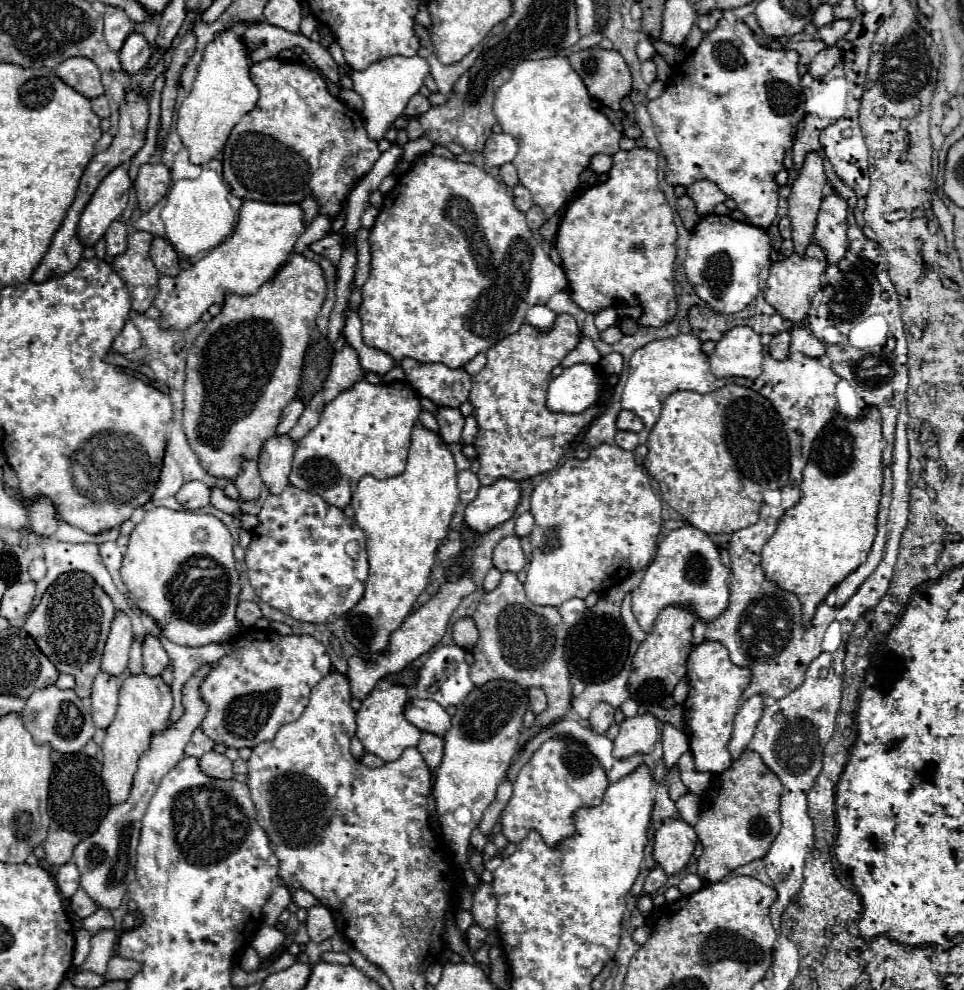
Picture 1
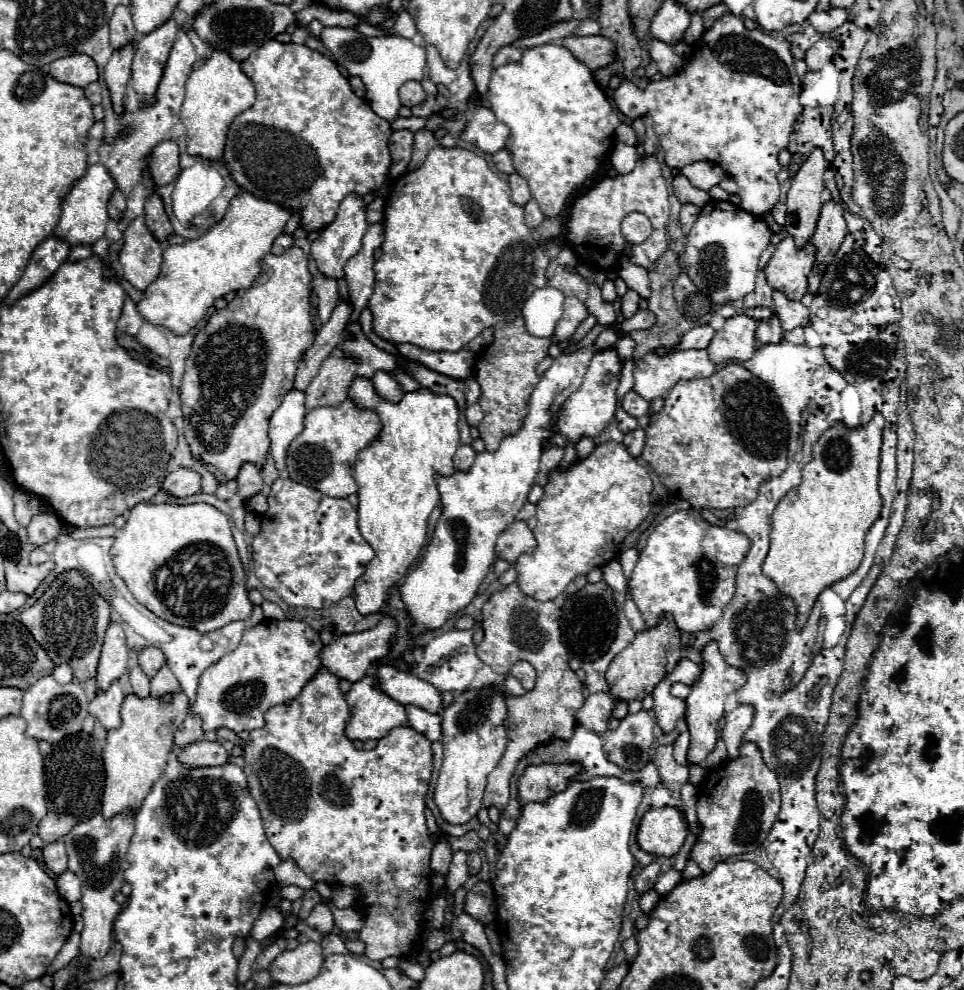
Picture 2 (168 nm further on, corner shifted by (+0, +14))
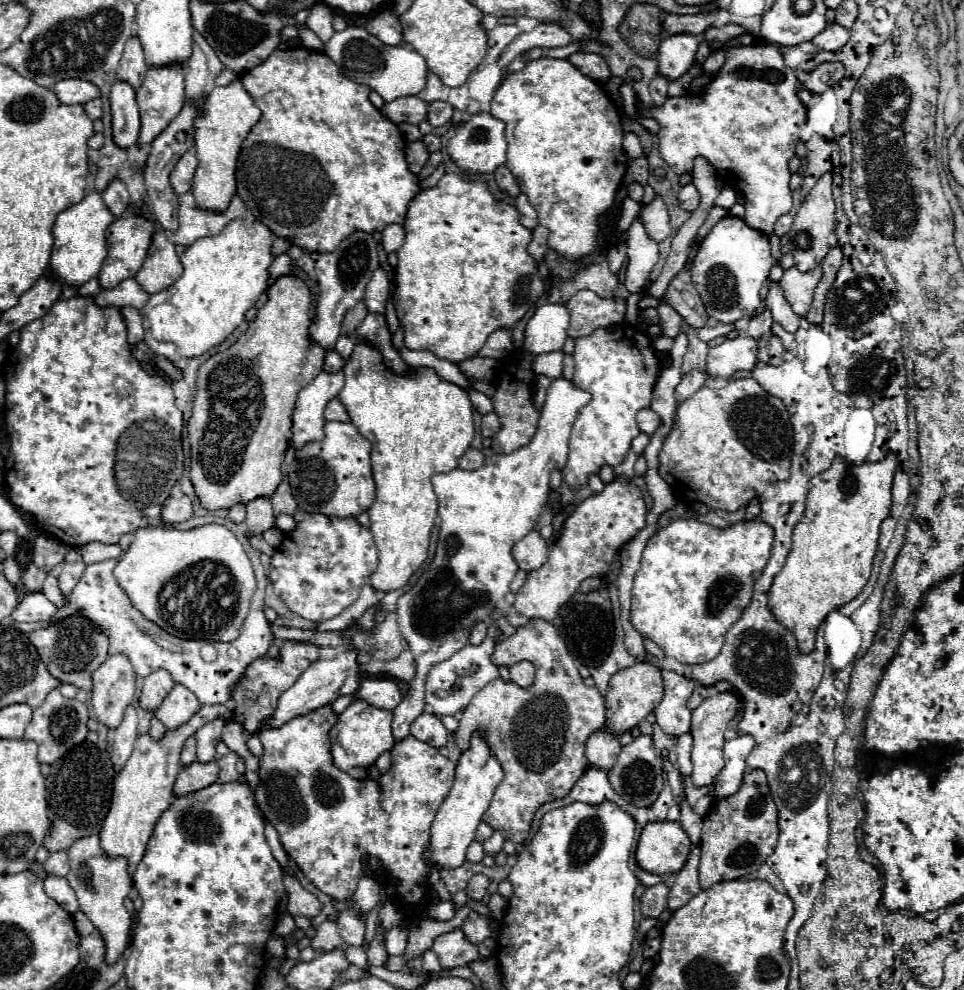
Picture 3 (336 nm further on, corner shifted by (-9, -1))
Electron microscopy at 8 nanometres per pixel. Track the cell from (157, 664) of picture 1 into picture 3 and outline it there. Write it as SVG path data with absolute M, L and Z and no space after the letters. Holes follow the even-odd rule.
M157 670L157 672L153 672L153 674L149 674L147 678L145 678L145 682L143 682L143 690L141 690L141 706L145 708L145 710L155 710L161 702L163 702L163 698L171 692L171 688L173 688L173 680L171 680L171 674L169 672L165 672L165 670Z

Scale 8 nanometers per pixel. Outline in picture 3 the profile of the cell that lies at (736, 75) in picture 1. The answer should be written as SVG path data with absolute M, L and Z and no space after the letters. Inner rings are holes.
M751 44L751 46L733 46L727 50L723 68L711 78L711 82L697 94L685 94L667 98L661 106L645 106L637 102L637 114L645 118L653 118L659 122L659 152L661 158L671 166L675 174L687 174L693 170L693 160L697 156L705 156L709 164L713 164L715 172L723 178L725 186L731 186L741 196L747 198L747 214L745 222L765 232L773 234L773 226L779 216L787 214L793 206L789 178L791 172L787 168L789 160L795 156L795 146L799 142L799 130L805 124L807 108L797 98L797 76L795 70L789 68L781 56L781 52L773 44Z

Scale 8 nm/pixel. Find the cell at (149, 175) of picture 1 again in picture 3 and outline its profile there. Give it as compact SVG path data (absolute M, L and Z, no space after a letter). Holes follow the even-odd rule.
M185 152L169 176L175 194L185 194L191 188L195 168L197 168L197 156L191 152Z

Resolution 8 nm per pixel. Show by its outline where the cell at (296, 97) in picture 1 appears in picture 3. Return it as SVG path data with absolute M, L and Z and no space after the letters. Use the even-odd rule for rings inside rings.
M291 48L291 50L275 50L263 64L257 68L249 70L247 74L241 76L241 82L245 90L253 96L255 104L261 108L263 116L261 120L251 128L249 136L245 138L239 160L237 160L237 192L243 198L243 202L249 206L253 216L263 222L275 236L289 238L295 246L301 246L307 252L333 252L341 240L351 236L353 232L375 232L383 230L387 224L403 224L405 214L407 214L407 204L411 198L421 190L419 188L419 178L407 168L405 162L405 140L399 132L399 128L387 120L371 102L369 102L369 88L363 84L357 84L343 76L339 68L329 60L327 54L323 52L313 52L307 48Z

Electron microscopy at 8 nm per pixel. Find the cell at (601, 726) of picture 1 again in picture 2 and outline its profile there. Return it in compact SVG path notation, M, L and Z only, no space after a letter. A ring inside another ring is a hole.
M590 693L586 697L586 703L578 709L576 721L594 731L596 735L604 735L608 731L608 721L612 717L614 699L608 693Z

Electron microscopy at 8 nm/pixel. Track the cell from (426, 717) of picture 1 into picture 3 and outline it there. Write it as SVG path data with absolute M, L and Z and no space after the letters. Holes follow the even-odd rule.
M365 678L355 696L363 698L375 708L385 710L395 710L397 704L403 700L399 686L391 678Z

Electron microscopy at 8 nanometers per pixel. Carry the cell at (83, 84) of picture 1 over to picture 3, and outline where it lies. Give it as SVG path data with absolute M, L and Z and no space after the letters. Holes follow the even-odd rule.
M77 78L61 80L53 86L53 90L63 104L85 104L85 102L101 96L99 88L93 82L77 80Z

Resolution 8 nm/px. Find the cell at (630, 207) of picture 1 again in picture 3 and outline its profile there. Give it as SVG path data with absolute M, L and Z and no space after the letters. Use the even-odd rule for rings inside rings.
M655 196L649 204L641 204L641 210L639 210L637 218L643 222L647 234L655 242L663 242L665 238L671 236L669 212L667 212L667 206L665 206L661 196Z

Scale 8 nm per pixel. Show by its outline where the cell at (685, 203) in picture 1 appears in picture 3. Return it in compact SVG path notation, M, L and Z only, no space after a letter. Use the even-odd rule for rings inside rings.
M693 184L683 186L681 192L679 192L679 206L681 206L683 210L693 212L693 210L697 208L697 204L699 204L699 194L697 194L695 186L693 186Z

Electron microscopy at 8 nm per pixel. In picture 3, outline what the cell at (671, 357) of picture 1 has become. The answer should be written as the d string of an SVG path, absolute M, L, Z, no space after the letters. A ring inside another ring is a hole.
M691 370L691 372L683 374L679 386L675 388L675 400L677 400L679 404L685 402L685 400L691 398L699 388L707 386L709 378L711 378L711 376L709 376L705 370Z

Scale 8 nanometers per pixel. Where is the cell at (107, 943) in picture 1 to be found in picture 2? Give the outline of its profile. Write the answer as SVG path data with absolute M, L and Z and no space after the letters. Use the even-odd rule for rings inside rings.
M134 813L116 815L112 819L104 819L102 815L94 815L88 821L82 821L74 825L66 835L66 853L68 853L68 869L76 873L82 881L82 917L84 917L84 929L82 929L82 947L80 953L88 957L104 957L112 945L112 927L116 921L116 915L120 913L120 905L114 901L114 895L120 891L124 883L124 871L128 869L126 863L126 851L130 845L130 839L134 835Z

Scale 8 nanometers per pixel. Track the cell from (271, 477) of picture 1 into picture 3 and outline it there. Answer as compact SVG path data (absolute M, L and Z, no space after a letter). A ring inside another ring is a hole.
M321 372L309 386L299 392L295 410L293 410L293 440L291 446L295 450L303 448L307 442L323 440L323 410L331 398L335 398L345 384L345 372L327 374Z

